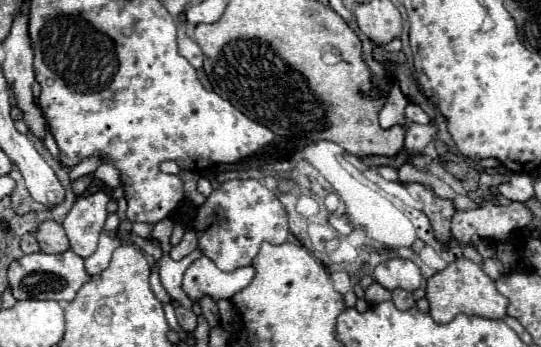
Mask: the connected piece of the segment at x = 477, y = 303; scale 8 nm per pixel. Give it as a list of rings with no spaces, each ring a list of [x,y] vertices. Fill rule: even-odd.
[[[456,258],[450,262],[442,272],[436,272],[432,278],[426,280],[426,298],[430,302],[430,316],[438,324],[450,322],[458,314],[482,316],[482,318],[504,318],[508,300],[496,290],[494,280],[472,260]]]

